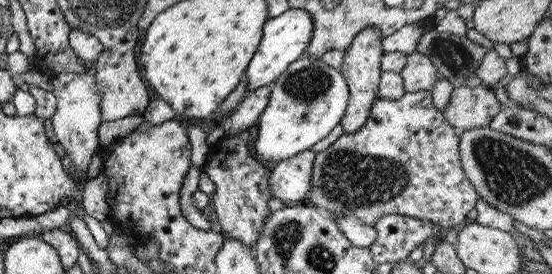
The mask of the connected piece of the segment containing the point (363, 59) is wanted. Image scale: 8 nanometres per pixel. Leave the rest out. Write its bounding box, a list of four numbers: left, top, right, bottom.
[339,27,383,133]

